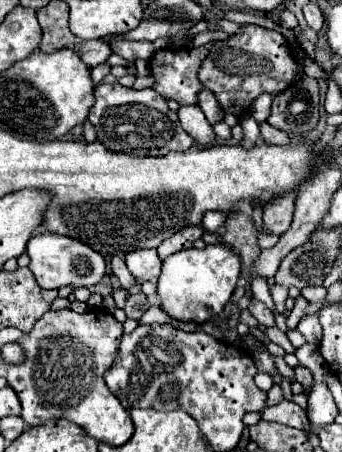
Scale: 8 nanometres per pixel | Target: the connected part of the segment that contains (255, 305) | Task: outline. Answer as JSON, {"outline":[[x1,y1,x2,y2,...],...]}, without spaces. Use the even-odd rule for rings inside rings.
{"outline":[[252,298,248,310,250,310,250,314,252,314,260,324,264,324,264,326,274,326,274,324,276,324,272,310,268,310,268,308,266,308,260,300,256,300,256,298]]}

